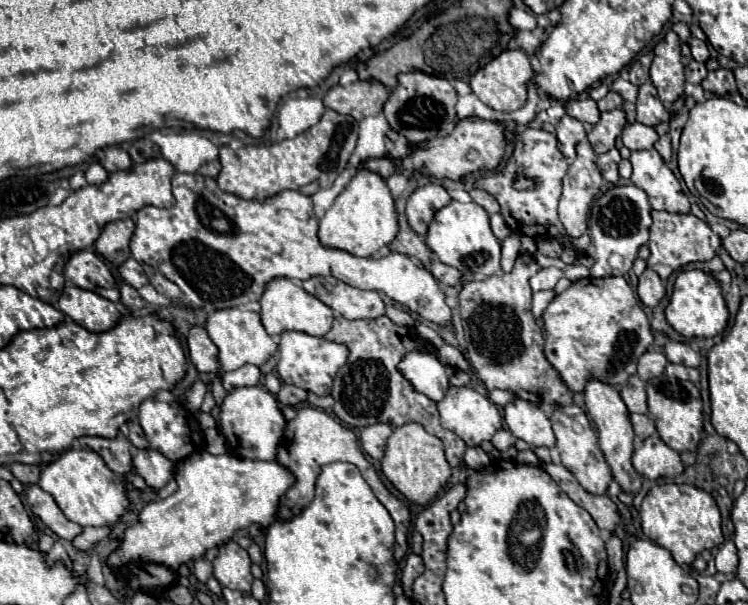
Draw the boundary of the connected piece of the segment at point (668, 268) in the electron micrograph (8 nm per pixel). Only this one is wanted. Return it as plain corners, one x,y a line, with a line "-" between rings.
653,211
653,225
651,225
651,239
649,239
649,249
651,257
647,259
647,267
653,269
661,281
667,281
667,277
677,271
679,267
693,263
693,261
709,261
715,257
721,239
715,235
709,225
695,215
677,215
677,213
667,213
667,211

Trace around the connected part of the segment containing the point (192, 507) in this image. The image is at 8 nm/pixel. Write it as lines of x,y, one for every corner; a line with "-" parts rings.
197,451
175,467
179,489
163,501
147,503
139,513
139,521
123,531
119,545
107,557
113,573
119,575
121,567
147,561
177,571
183,563
203,559
207,549
231,541
237,529
245,529
251,523
271,525
279,497
291,487
291,473
277,461
243,461
235,455

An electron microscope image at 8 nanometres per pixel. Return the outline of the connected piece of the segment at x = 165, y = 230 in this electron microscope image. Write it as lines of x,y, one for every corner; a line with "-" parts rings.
175,173
171,183
175,191
175,205
171,209
157,209
153,205
147,205
137,213
135,233
131,239
131,255
139,263
147,261
147,265
163,269
163,273
167,273
167,277
171,277
171,281
175,281
177,285
191,285
191,289
195,289
195,293
199,293
199,297
203,297
203,303
207,305
225,309
257,301
261,299
267,283
277,277
305,281
317,275
333,275
361,289
383,291
397,303
407,305
411,311
417,311
421,317
437,325
447,325
451,321
451,309
445,305
445,295
439,291
433,275
427,269
419,269
407,255
389,253
379,259
361,259
349,255
347,251
323,247
317,239
317,219
313,213
313,203
307,195
299,191
281,191
261,201
245,201
221,191
215,179
197,173

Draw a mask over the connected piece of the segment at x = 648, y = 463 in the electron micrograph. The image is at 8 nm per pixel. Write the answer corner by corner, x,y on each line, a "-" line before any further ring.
657,433
647,437
643,445
633,453
633,467
637,469
637,473
649,479
677,477
685,469
679,453
663,443

